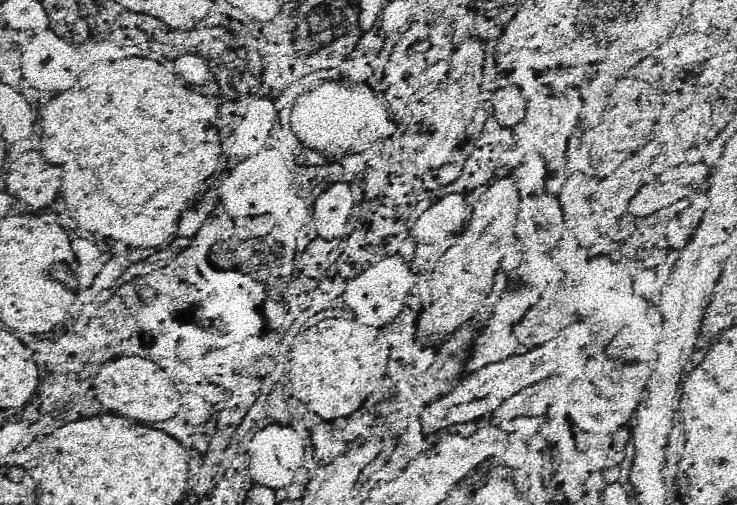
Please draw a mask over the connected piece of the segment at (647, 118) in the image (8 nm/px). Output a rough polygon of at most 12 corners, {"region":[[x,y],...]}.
{"region":[[615,82],[573,166],[609,176],[641,148],[667,92]]}

